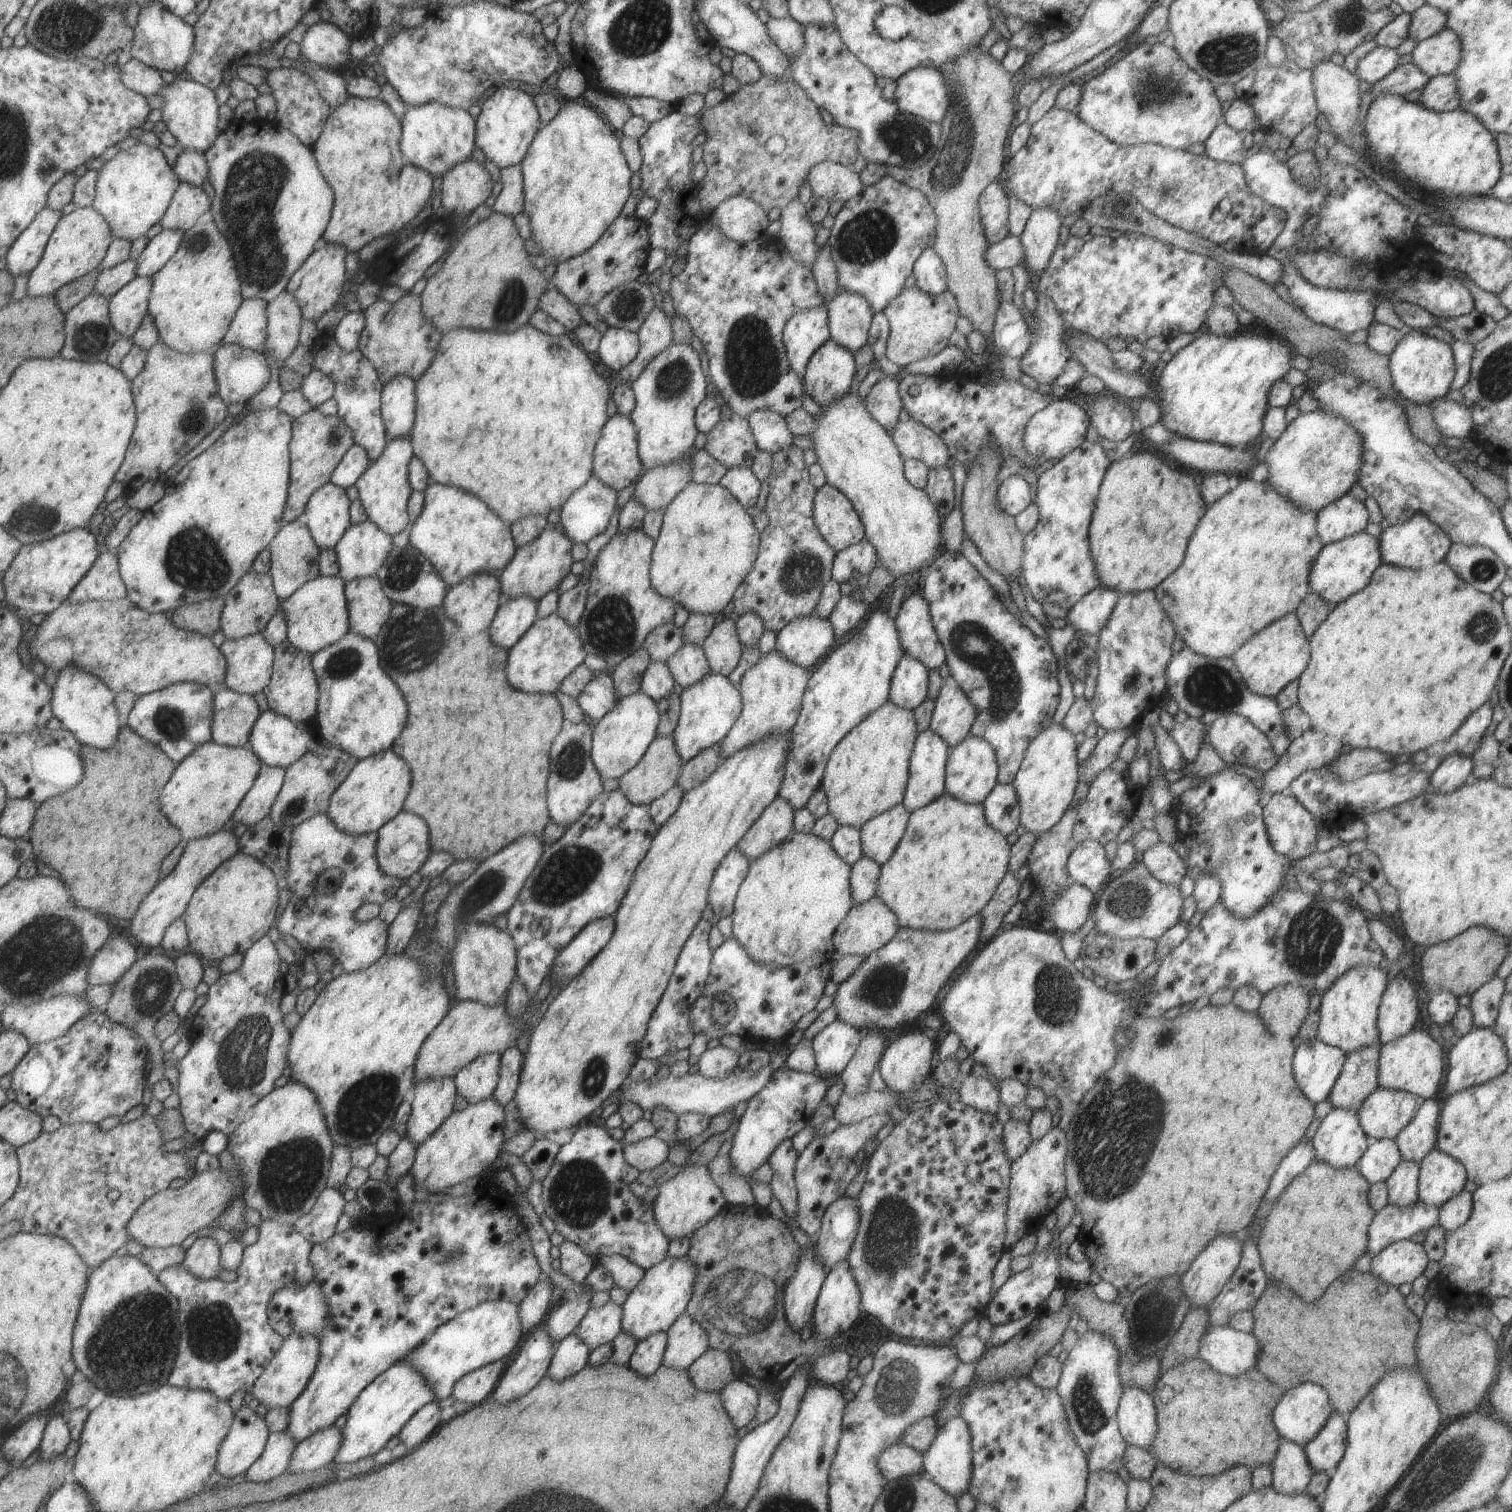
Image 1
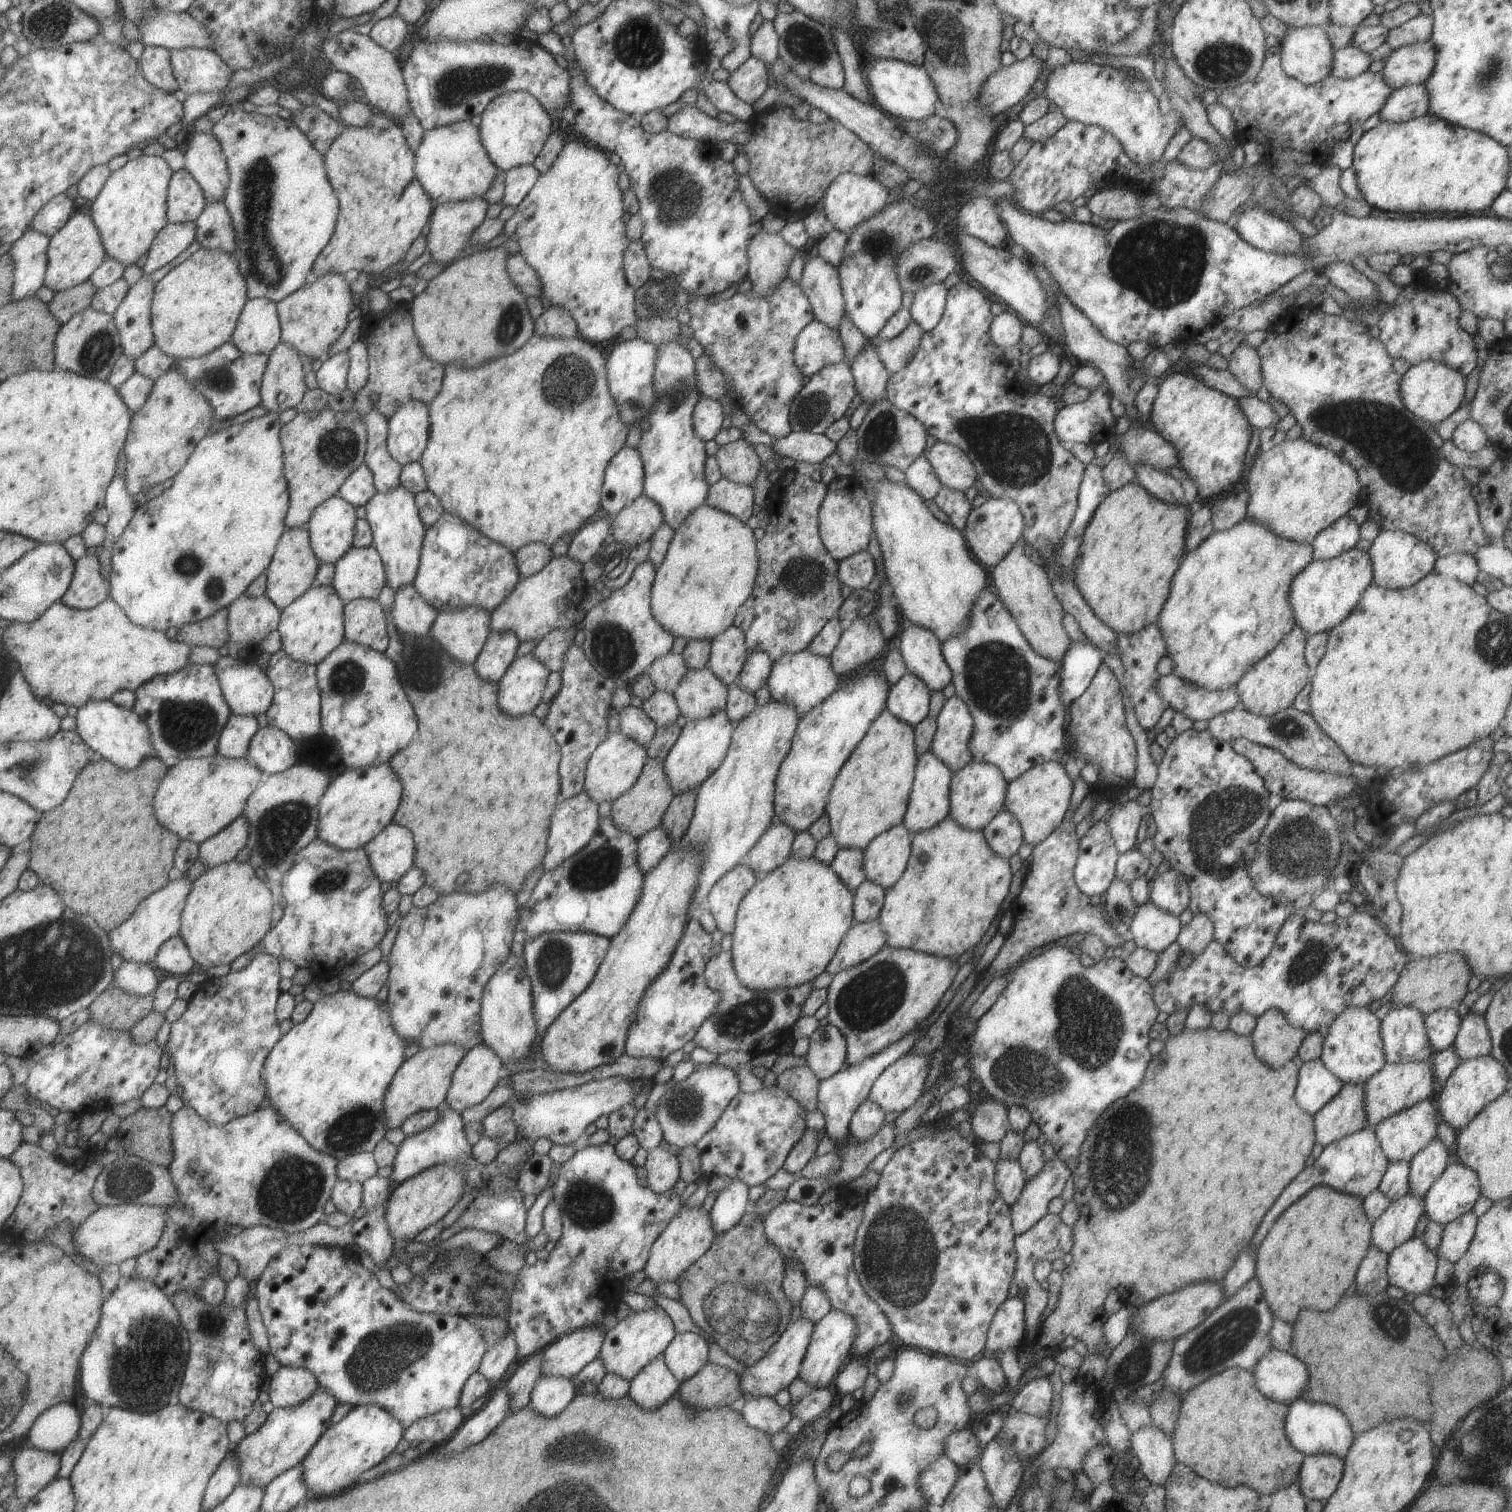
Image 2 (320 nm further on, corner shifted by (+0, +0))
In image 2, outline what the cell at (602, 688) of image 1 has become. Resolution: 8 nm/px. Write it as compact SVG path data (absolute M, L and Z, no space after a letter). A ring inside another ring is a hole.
M630 705L623 708L617 714L619 717L620 733L623 736L633 739L642 747L647 748L654 737L657 726L643 712L643 709L638 709Z

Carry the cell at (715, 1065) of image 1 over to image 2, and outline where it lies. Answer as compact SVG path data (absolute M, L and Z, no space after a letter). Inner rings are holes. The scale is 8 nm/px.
M709 1064L702 1070L694 1070L681 1082L675 1082L674 1086L667 1088L658 1099L656 1107L652 1110L662 1130L662 1140L667 1144L673 1144L677 1148L695 1146L696 1142L716 1123L729 1101L739 1092L738 1080L735 1073L728 1068Z

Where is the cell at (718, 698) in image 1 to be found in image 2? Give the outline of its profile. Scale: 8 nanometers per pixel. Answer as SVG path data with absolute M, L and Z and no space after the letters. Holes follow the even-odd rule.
M724 711L713 716L686 720L680 729L675 744L671 746L667 756L662 760L663 770L668 787L675 793L691 791L698 786L721 764L727 752L734 726Z

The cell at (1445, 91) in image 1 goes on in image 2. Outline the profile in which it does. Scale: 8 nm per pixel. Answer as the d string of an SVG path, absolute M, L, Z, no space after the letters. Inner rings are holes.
M1409 85L1393 89L1378 110L1381 121L1402 123L1425 115L1430 98L1423 85Z

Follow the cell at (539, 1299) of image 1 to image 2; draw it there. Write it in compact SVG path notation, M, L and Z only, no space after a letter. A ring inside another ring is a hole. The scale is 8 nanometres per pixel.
M508 1330L502 1339L499 1339L483 1353L476 1371L494 1387L505 1374L507 1367L516 1359L514 1336Z

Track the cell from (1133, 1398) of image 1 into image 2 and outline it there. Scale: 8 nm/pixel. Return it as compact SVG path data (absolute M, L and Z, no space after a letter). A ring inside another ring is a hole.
M1150 1424L1130 1433L1130 1449L1139 1460L1144 1478L1163 1487L1176 1463L1170 1437Z

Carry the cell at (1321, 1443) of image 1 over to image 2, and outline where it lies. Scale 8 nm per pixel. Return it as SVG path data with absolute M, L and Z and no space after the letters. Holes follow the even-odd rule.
M1307 1455L1298 1472L1298 1487L1307 1499L1325 1502L1341 1480L1344 1460L1335 1455Z

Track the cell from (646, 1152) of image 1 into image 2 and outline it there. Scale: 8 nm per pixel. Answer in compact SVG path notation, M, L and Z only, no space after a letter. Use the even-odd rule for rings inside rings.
M660 1147L647 1151L643 1166L646 1172L645 1185L656 1193L671 1190L680 1178L677 1157Z

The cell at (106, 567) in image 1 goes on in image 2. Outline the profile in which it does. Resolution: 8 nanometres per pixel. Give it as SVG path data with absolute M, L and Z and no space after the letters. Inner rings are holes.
M95 555L76 560L76 574L62 601L74 609L89 609L111 598L112 581L101 574L101 562Z

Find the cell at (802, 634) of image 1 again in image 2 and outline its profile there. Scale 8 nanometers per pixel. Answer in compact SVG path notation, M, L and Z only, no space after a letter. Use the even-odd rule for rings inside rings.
M807 649L796 653L787 653L772 662L766 687L773 701L781 701L793 707L798 718L809 712L816 704L825 700L838 686L838 676L833 672L828 657L814 655Z

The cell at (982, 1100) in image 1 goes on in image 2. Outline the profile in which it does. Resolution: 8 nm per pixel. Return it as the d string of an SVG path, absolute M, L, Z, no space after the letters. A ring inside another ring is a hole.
M995 1099L987 1100L975 1108L969 1122L976 1142L1000 1142L1010 1129L1008 1107Z

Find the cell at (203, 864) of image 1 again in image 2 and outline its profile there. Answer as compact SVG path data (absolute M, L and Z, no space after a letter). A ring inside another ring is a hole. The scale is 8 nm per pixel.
M176 873L165 888L145 899L129 920L109 932L114 952L125 961L156 962L165 942L181 932L182 916L189 893L193 890L193 883L189 878L184 878L184 874Z

